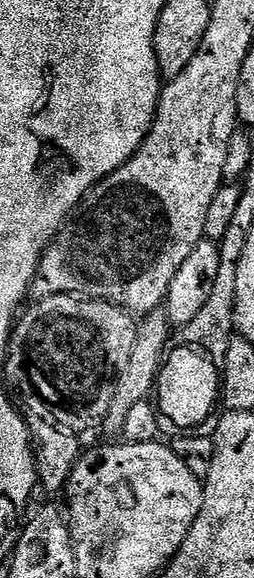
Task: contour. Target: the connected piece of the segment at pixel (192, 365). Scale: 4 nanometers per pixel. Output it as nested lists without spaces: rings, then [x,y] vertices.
[[[196,348],[172,349],[168,353],[161,369],[165,371],[162,375],[159,372],[155,376],[155,407],[166,421],[170,420],[177,428],[197,428],[200,424],[205,424],[209,420],[209,415],[213,412],[213,407],[219,404],[222,399],[221,394],[221,372],[218,365],[214,364],[210,356]]]

